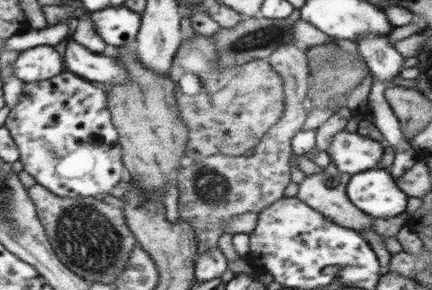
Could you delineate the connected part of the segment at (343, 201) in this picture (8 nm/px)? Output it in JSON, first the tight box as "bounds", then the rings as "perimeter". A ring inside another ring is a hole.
{"bounds":[296,162,373,233],"perimeter":[[[333,162],[324,168],[324,172],[307,175],[301,184],[296,197],[299,200],[307,203],[311,208],[318,210],[326,216],[327,220],[333,220],[335,224],[351,228],[355,232],[361,233],[361,230],[373,230],[373,222],[371,217],[366,215],[362,210],[359,210],[350,200],[346,193],[346,186],[349,182],[350,175],[341,172]]]}

